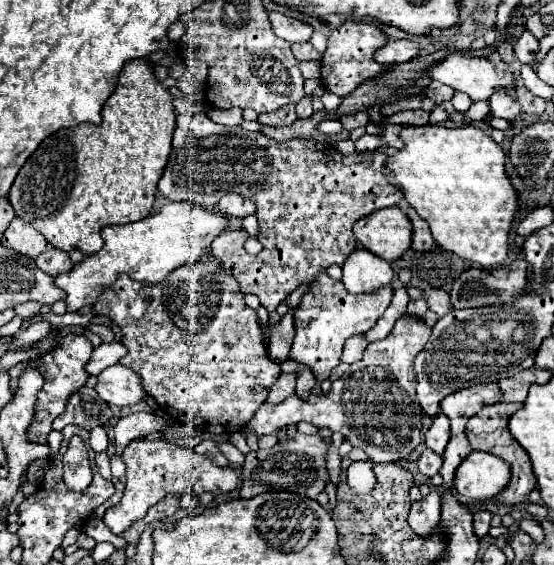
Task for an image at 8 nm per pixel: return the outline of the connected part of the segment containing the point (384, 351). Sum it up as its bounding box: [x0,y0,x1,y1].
[247,315,431,463]

